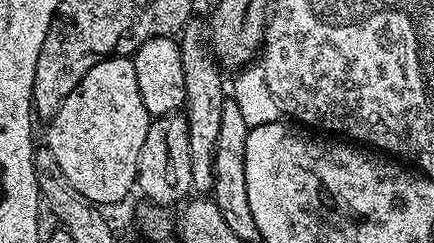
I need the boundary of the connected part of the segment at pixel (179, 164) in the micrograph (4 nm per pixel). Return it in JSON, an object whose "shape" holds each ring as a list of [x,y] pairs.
{"shape":[[[187,115],[158,116],[149,123],[146,142],[142,142],[142,154],[138,158],[136,188],[144,195],[145,201],[161,206],[179,205],[192,192]]]}

